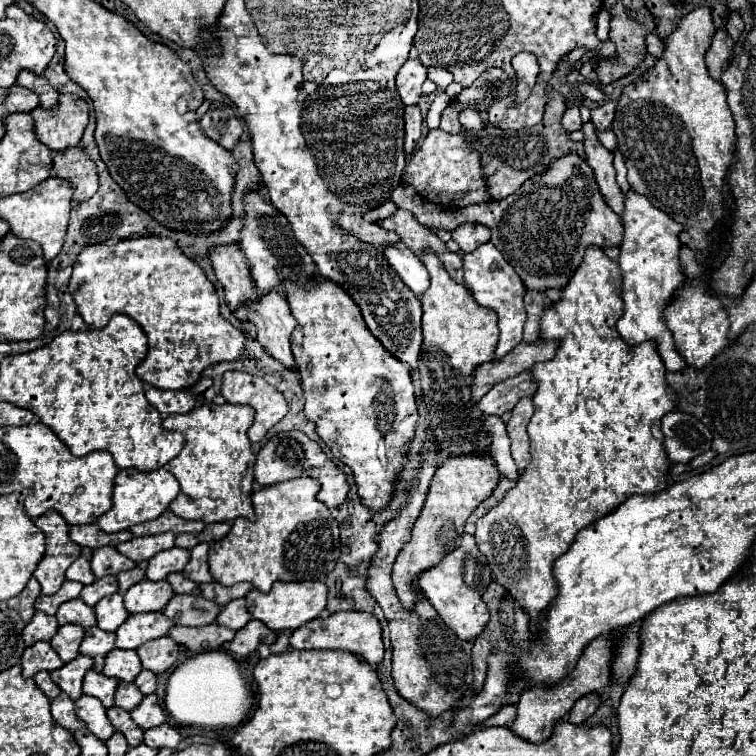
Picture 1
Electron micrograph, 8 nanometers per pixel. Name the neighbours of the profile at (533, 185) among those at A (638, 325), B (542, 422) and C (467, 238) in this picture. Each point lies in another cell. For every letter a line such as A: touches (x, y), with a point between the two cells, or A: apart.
A: touches (623, 230)
B: touches (581, 262)
C: touches (478, 223)

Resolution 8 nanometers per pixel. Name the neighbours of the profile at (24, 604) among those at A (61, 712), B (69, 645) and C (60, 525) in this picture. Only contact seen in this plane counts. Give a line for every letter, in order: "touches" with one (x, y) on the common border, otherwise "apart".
A: apart
B: apart
C: touches (39, 583)

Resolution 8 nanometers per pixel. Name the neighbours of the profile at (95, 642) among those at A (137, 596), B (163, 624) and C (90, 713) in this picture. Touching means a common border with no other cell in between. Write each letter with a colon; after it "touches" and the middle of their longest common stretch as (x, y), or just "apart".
A: apart
B: touches (115, 639)
C: apart

